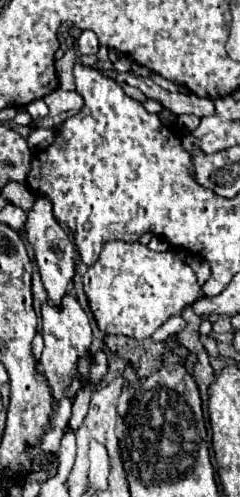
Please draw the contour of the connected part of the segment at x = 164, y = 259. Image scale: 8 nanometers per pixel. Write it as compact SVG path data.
M112 240L104 244L100 258L86 270L84 292L88 298L90 310L96 318L96 324L102 332L144 340L144 338L150 338L170 316L176 316L186 306L194 304L196 298L200 296L200 286L196 282L194 270L182 258L178 258L172 250L152 252L148 246L142 246L140 242Z

